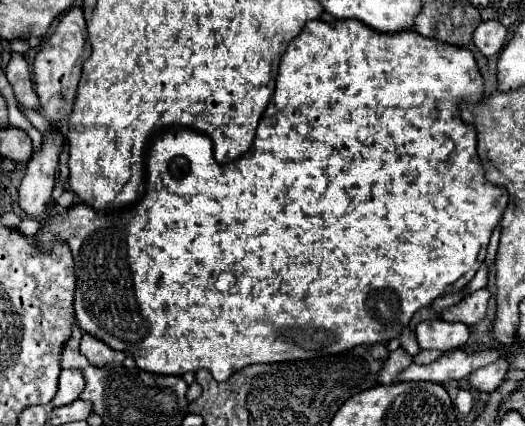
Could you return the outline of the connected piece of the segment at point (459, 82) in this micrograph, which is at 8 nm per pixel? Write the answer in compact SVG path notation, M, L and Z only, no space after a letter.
M320 19L308 21L304 25L304 29L300 31L300 35L288 45L286 53L282 55L280 71L278 71L278 77L276 77L276 89L274 89L274 95L272 95L272 99L270 99L270 103L268 103L268 107L266 107L266 111L264 111L264 115L260 119L260 125L256 129L256 139L252 143L252 147L244 155L240 155L236 161L220 165L214 159L210 137L198 133L196 129L170 127L170 129L164 129L164 131L156 133L150 139L150 147L146 149L146 187L148 189L146 189L146 193L142 195L140 201L136 201L136 203L132 203L128 207L122 207L120 211L118 209L116 211L96 211L86 203L74 203L68 209L64 209L62 213L58 213L54 217L48 217L48 223L44 227L38 227L36 221L22 221L22 225L18 229L20 229L20 233L24 237L34 239L36 245L44 253L50 253L52 245L58 243L58 241L66 243L70 247L72 257L74 257L74 271L76 271L74 309L76 309L76 321L78 321L80 331L108 343L108 347L114 349L114 351L124 351L124 353L132 355L136 359L136 365L140 369L144 369L144 371L150 371L150 373L182 375L186 371L208 369L216 381L224 381L234 371L238 371L240 367L254 365L254 363L280 363L280 361L288 361L288 359L312 359L312 357L320 357L320 355L342 353L342 351L348 351L348 349L352 349L356 345L374 345L374 343L390 341L392 337L400 335L400 331L410 323L412 315L418 309L430 305L440 295L454 293L454 291L462 289L464 285L468 285L468 281L476 275L478 267L482 265L482 261L486 257L486 247L488 247L492 229L500 223L504 207L508 205L508 193L504 191L504 187L492 185L486 179L486 171L484 171L484 167L480 163L480 157L476 153L476 131L474 131L472 125L462 123L460 111L458 111L458 105L462 101L478 101L478 95L482 95L482 89L484 89L482 87L482 75L480 75L480 71L476 67L476 61L474 61L474 55L472 55L470 49L448 45L448 43L438 41L438 39L428 39L428 37L422 37L420 33L416 33L416 31L402 31L402 33L396 33L396 35L380 35L378 31L368 31L368 27L364 27L362 23L356 23L354 19L350 19L350 21L330 21L330 23L320 21Z

